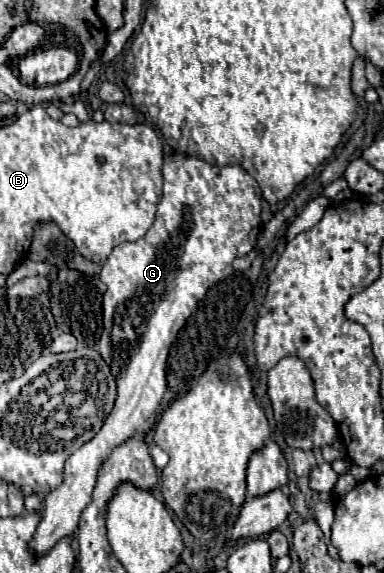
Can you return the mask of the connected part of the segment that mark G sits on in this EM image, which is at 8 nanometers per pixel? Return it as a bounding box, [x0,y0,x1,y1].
[30,153,262,555]

